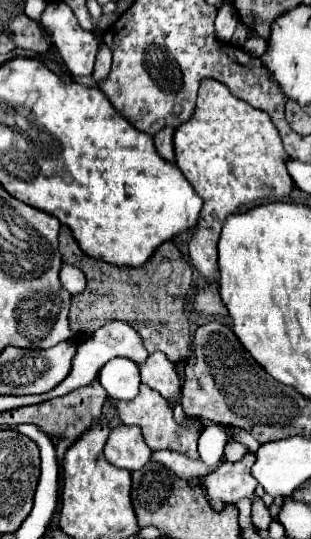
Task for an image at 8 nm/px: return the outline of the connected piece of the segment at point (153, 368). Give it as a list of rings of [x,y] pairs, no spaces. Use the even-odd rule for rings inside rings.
[[[154,352],[146,358],[144,364],[138,364],[142,384],[160,392],[165,399],[174,402],[173,417],[177,423],[183,423],[186,416],[180,404],[182,378],[174,370],[174,362],[162,352]]]

